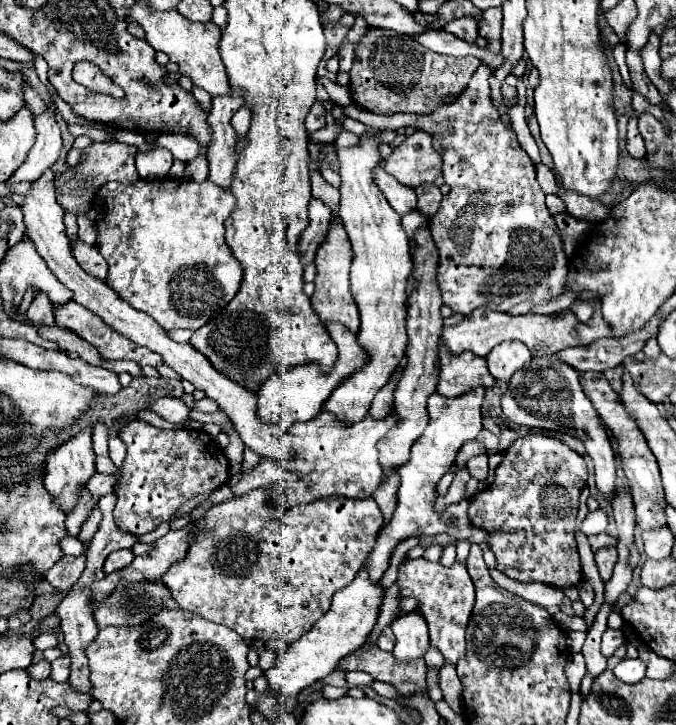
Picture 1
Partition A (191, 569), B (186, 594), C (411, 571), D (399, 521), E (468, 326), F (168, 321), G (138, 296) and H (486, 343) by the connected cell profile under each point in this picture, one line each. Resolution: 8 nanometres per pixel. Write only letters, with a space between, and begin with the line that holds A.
A B
C
D
E H
F G

